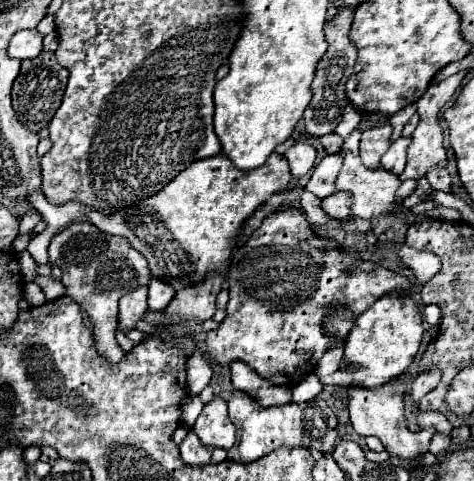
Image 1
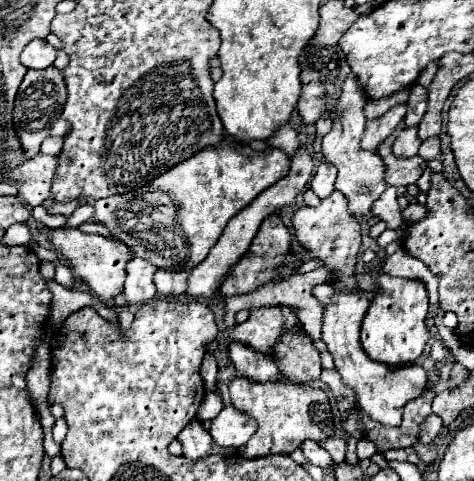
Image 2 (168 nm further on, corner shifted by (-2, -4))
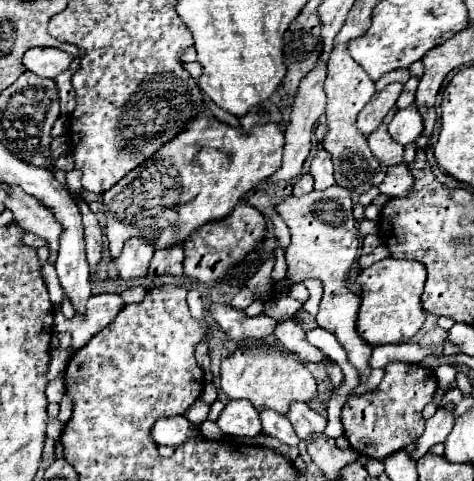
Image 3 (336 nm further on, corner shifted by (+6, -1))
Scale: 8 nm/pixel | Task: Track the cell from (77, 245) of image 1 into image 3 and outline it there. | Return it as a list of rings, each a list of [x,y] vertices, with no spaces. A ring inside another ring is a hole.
[[[8,186],[6,206],[14,212],[14,220],[26,232],[34,232],[36,236],[48,242],[49,260],[53,263],[53,252],[58,252],[62,226],[56,224],[56,218],[52,216],[52,212],[40,206],[40,202],[34,196],[28,196],[22,188],[16,188],[16,186]]]

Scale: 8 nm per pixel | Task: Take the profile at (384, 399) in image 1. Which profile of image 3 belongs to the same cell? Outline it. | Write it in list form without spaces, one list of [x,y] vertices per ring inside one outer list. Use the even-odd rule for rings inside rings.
[[[330,186],[326,190],[312,190],[304,196],[286,196],[276,204],[276,212],[288,224],[292,240],[286,248],[288,262],[288,278],[290,282],[302,282],[306,278],[320,278],[324,284],[324,298],[320,302],[320,312],[316,314],[316,322],[320,328],[332,332],[338,342],[348,352],[348,360],[362,372],[362,384],[370,376],[370,354],[372,348],[360,340],[356,332],[356,316],[360,296],[352,294],[346,286],[346,278],[352,262],[360,252],[360,236],[356,230],[356,222],[352,216],[352,200],[350,190],[342,186]]]

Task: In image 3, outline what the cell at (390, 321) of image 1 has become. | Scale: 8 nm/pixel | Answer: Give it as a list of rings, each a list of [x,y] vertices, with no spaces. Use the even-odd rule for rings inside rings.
[[[384,258],[374,266],[362,270],[356,282],[360,284],[358,334],[370,346],[408,342],[422,328],[426,312],[420,304],[420,296],[426,282],[426,268],[420,262]]]

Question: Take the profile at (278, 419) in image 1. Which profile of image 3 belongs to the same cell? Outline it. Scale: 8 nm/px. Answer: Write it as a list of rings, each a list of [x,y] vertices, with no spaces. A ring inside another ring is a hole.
[[[274,344],[238,346],[220,366],[220,386],[230,398],[244,398],[254,404],[256,410],[272,408],[280,414],[288,412],[292,400],[312,400],[318,394],[314,376],[306,370],[296,354],[280,350]]]

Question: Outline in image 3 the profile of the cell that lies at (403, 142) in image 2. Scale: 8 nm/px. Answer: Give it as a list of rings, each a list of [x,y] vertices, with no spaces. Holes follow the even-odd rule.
[[[414,104],[398,110],[396,116],[388,124],[388,134],[392,136],[392,140],[400,142],[404,146],[414,142],[422,130],[424,130],[424,122],[422,122],[422,116],[418,114],[418,108]]]

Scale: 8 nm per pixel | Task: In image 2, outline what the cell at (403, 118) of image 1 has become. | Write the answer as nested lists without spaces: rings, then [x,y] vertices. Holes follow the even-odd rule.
[[[404,119],[398,124],[390,137],[378,147],[378,153],[382,155],[382,159],[386,164],[386,183],[388,185],[394,185],[394,187],[400,187],[400,185],[414,185],[424,169],[426,169],[426,163],[422,157],[415,155],[410,159],[398,159],[392,153],[392,145],[394,140],[406,128]]]

